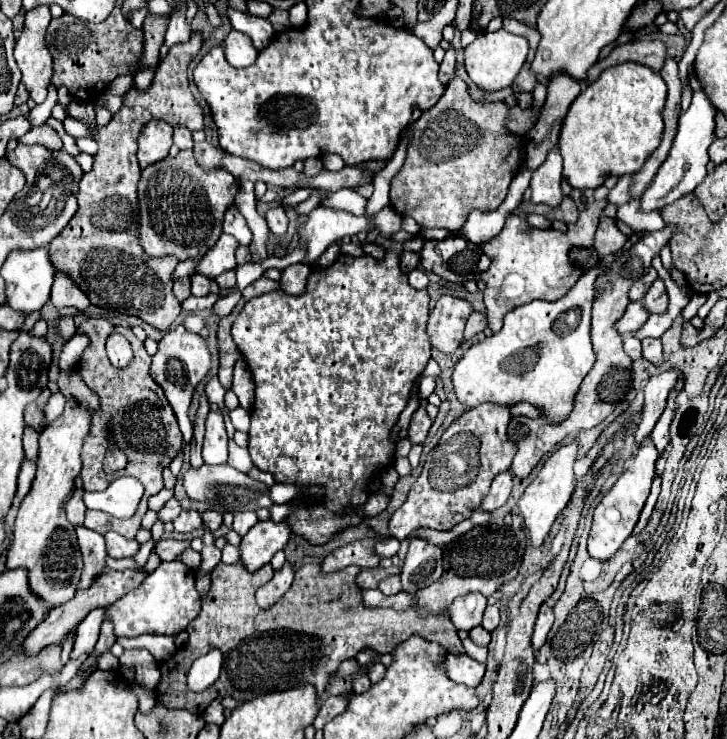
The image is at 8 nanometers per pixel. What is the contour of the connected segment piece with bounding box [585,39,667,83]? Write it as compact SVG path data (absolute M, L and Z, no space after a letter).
M651 39L651 41L629 41L625 45L615 47L609 57L605 57L603 61L597 61L589 73L585 83L593 83L603 69L619 65L619 63L627 63L627 61L635 61L635 63L643 63L647 67L651 67L653 71L661 71L663 63L667 59L667 49L663 41Z

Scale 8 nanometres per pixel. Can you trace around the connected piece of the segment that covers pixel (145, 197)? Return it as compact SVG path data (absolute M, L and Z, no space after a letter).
M193 151L153 163L139 179L139 243L149 257L173 255L177 261L197 259L213 249L223 233L223 215L233 205L239 181L227 171L203 171Z

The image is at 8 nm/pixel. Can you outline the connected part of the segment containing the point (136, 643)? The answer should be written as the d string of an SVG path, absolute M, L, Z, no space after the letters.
M139 635L133 639L127 637L117 637L117 643L123 645L125 649L135 649L135 647L145 647L159 663L169 659L173 655L175 647L175 637L177 635Z

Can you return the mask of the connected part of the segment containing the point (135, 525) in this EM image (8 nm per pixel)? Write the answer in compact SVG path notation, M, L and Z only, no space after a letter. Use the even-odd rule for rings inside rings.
M93 319L93 321L85 321L81 323L79 331L87 333L91 343L85 349L81 363L79 363L79 373L83 377L83 381L99 395L101 399L101 409L97 413L93 413L91 419L91 431L89 437L85 439L81 457L83 457L83 469L81 469L81 479L85 483L87 491L105 491L117 477L135 477L141 481L141 485L145 487L145 493L141 497L141 503L135 511L133 517L129 519L117 519L105 511L87 511L85 513L85 527L93 529L97 533L107 533L107 531L117 531L119 535L123 535L125 539L133 539L137 529L141 527L141 517L147 511L147 499L151 495L157 495L163 489L163 469L177 457L177 453L181 451L183 445L183 437L177 425L177 419L173 415L173 409L169 405L169 401L163 395L163 389L149 377L149 367L151 367L151 357L143 347L143 341L137 339L131 329L119 327L119 325L111 325L105 319ZM111 333L121 333L127 335L131 347L133 347L133 363L127 369L115 369L105 353L105 339ZM109 445L117 445L121 451L125 451L129 463L123 471L119 471L117 475L105 475L103 471L103 459L105 453L109 449Z

